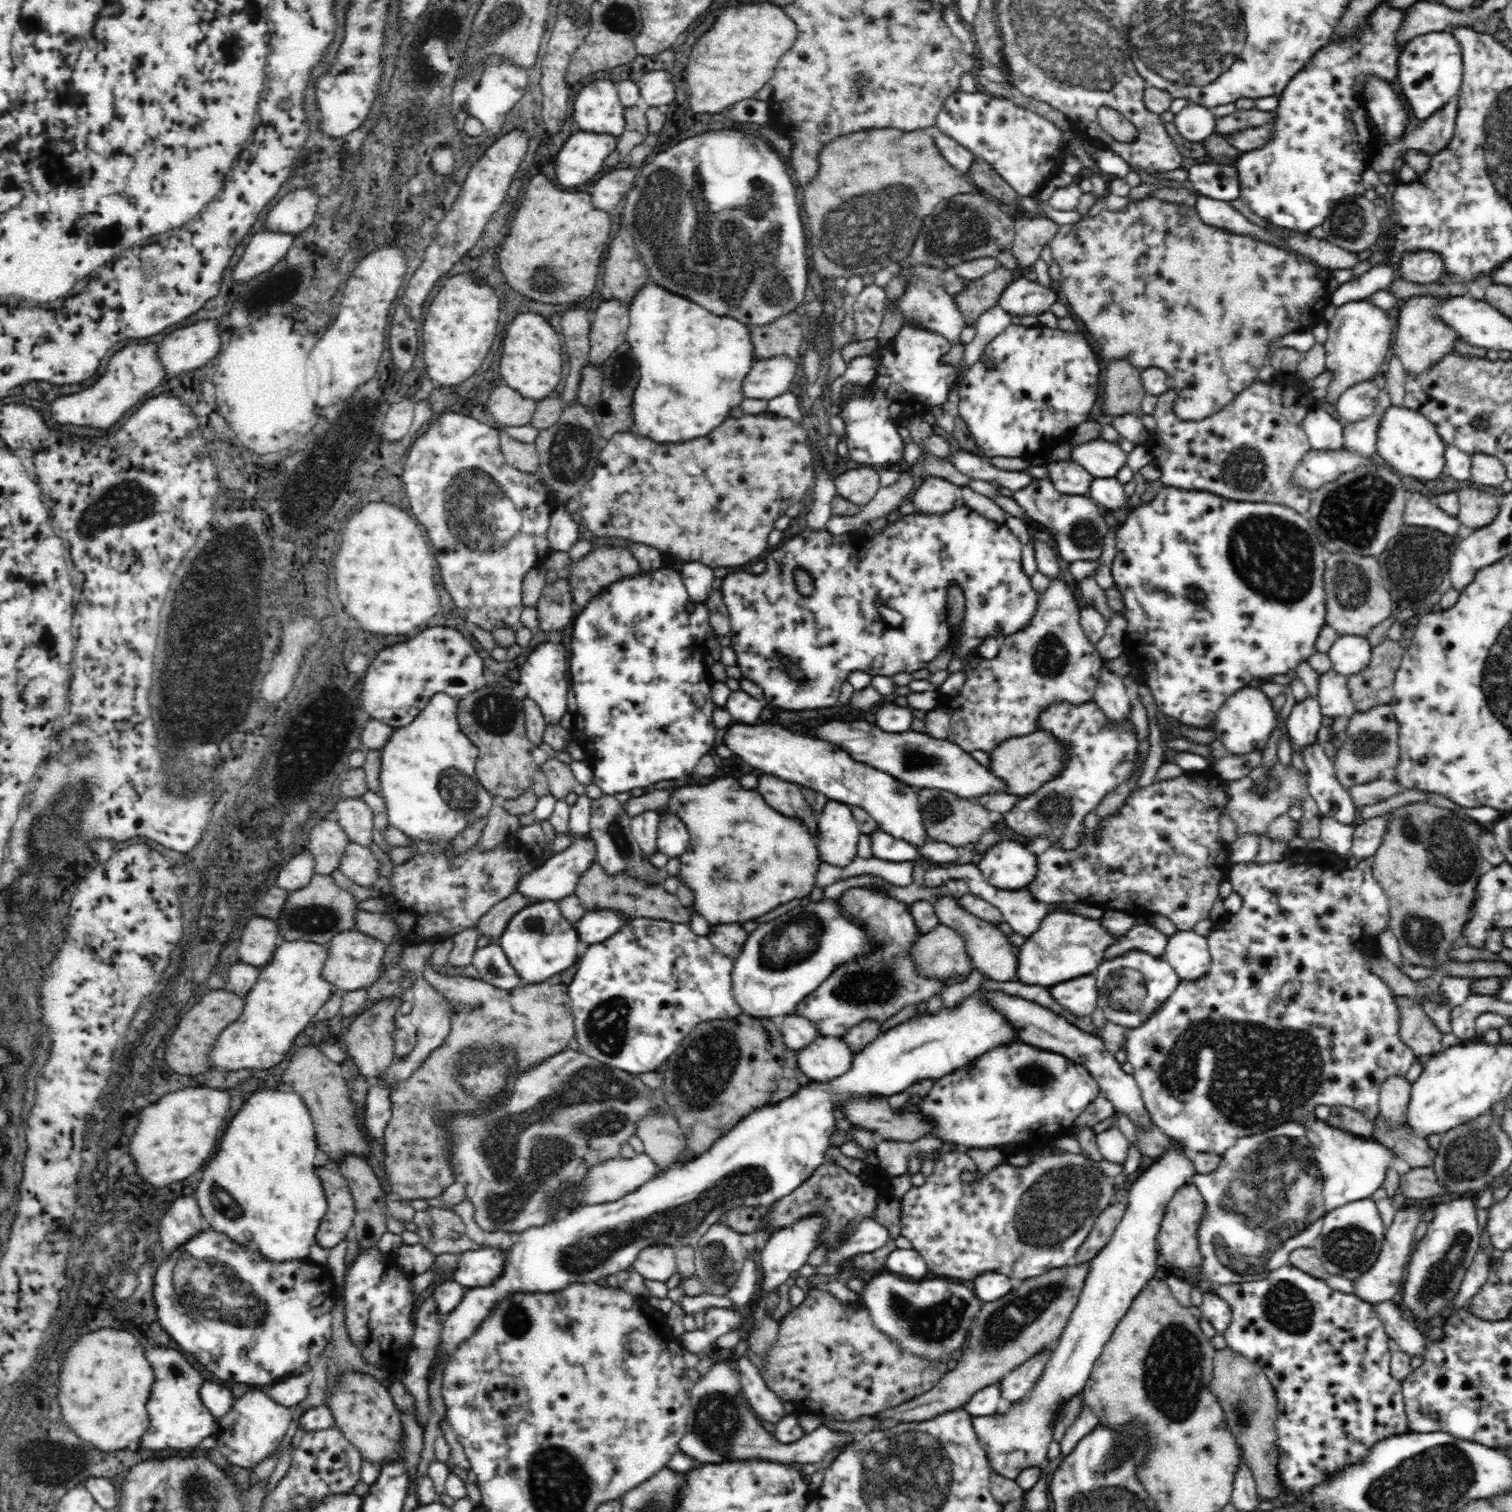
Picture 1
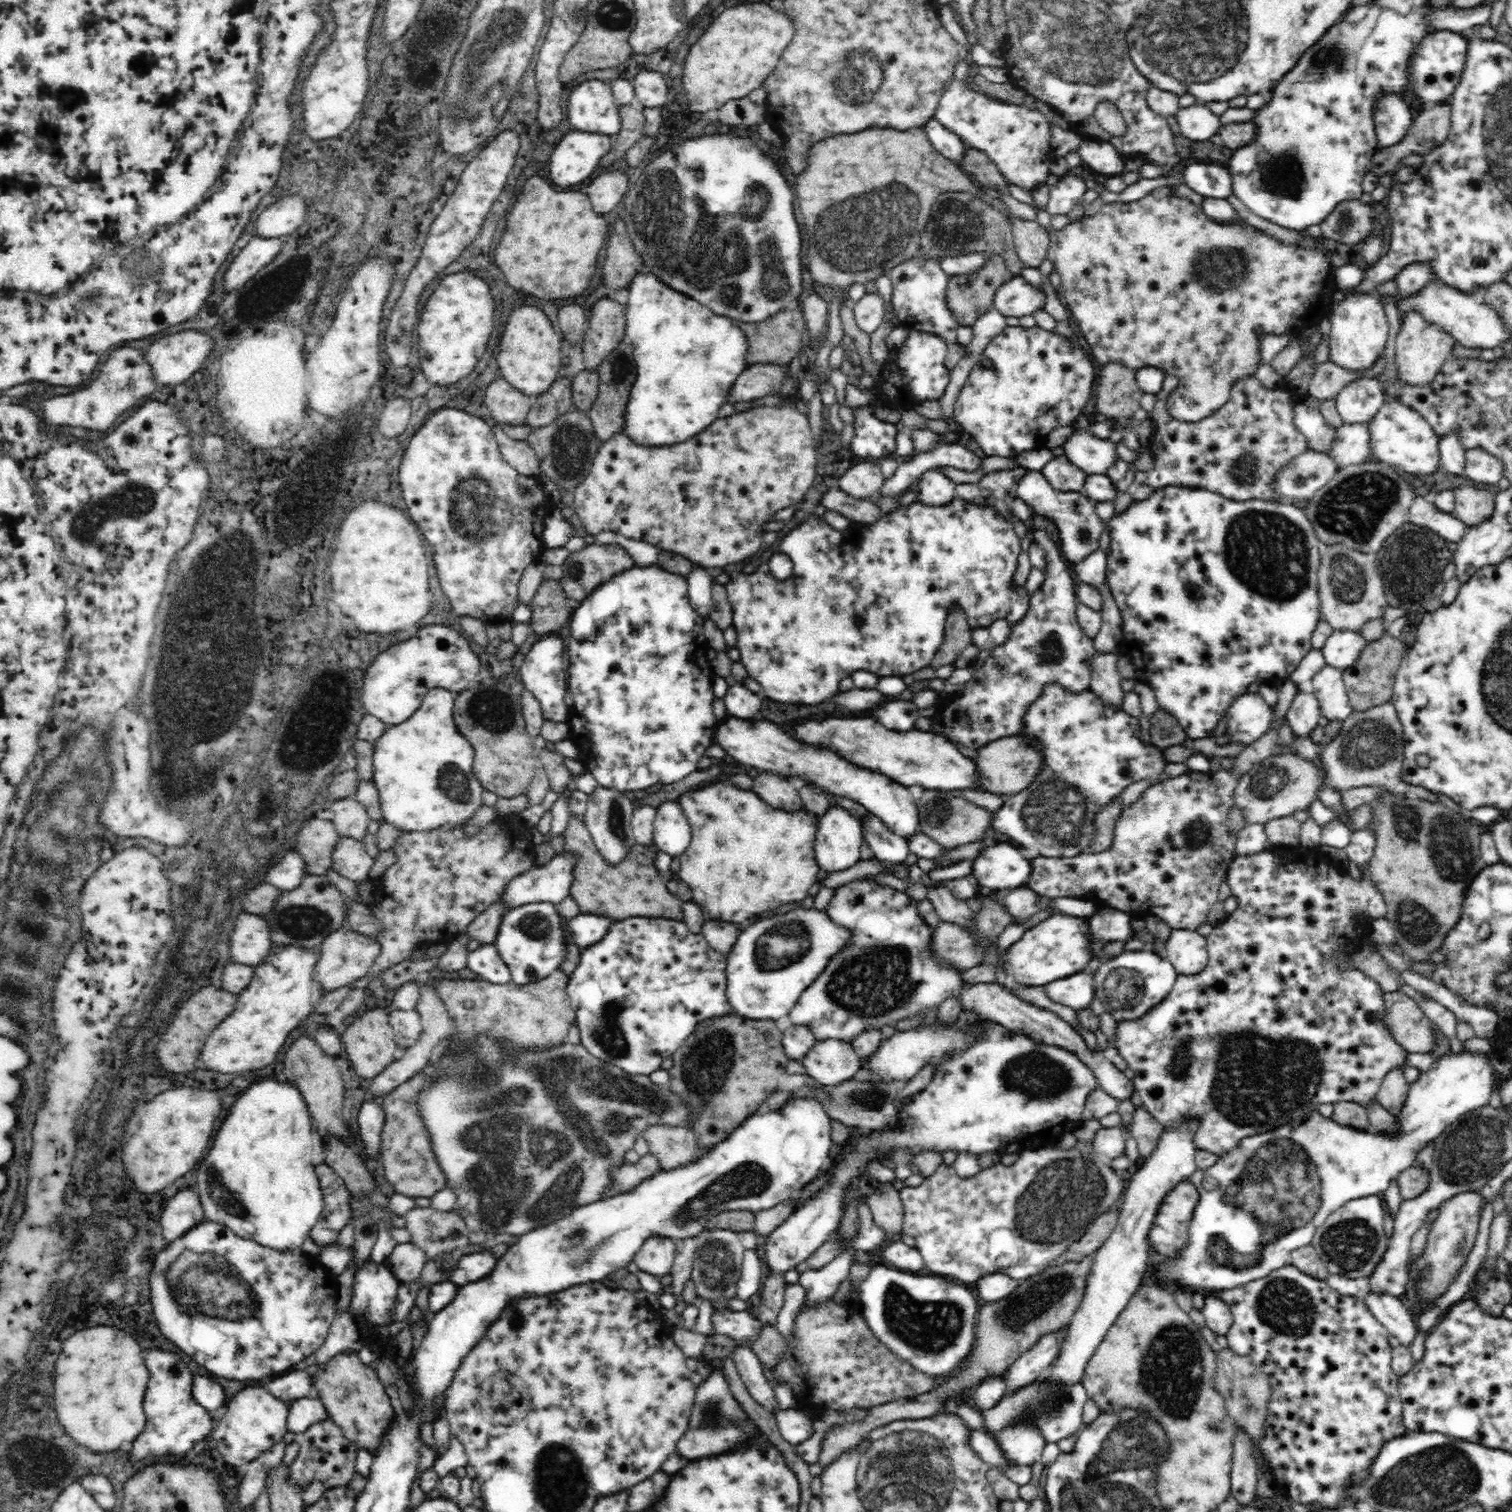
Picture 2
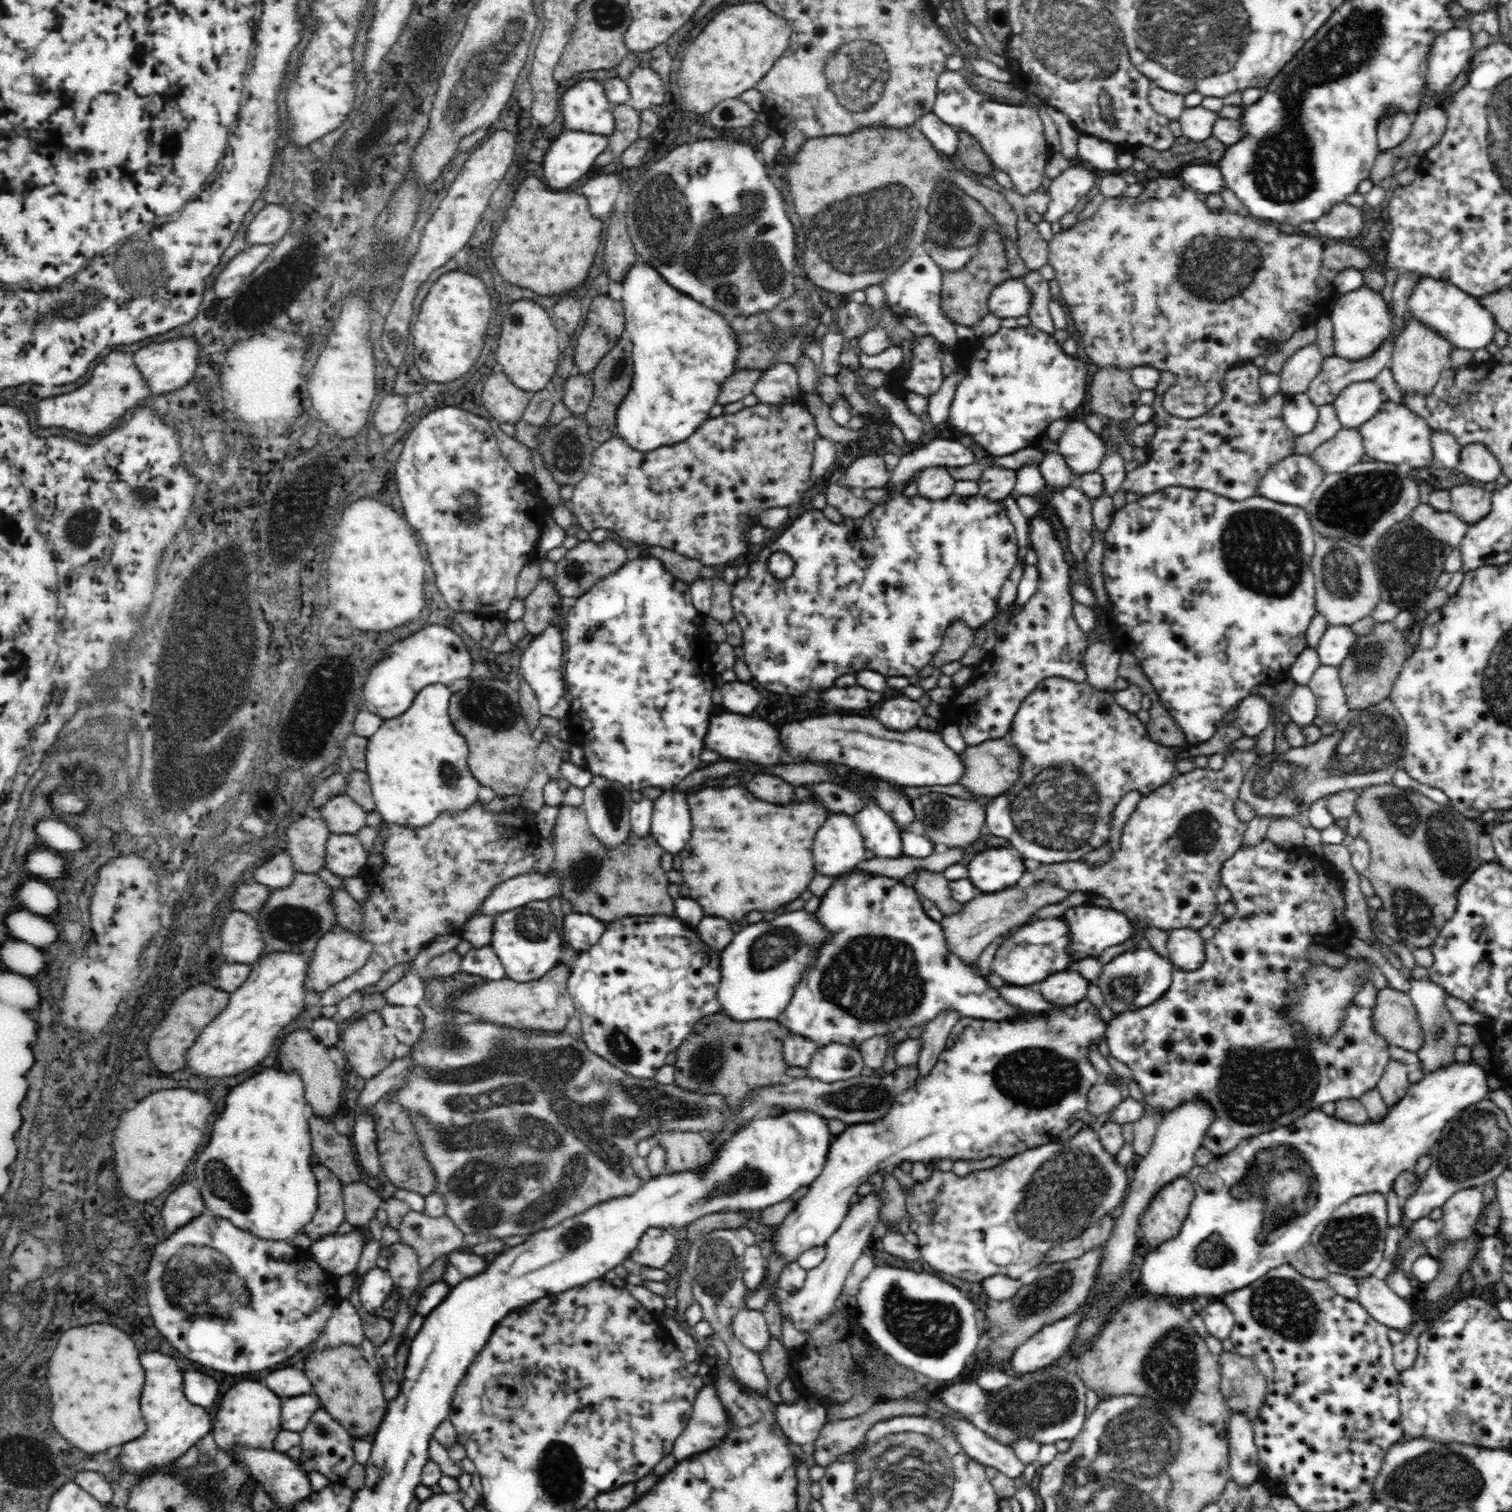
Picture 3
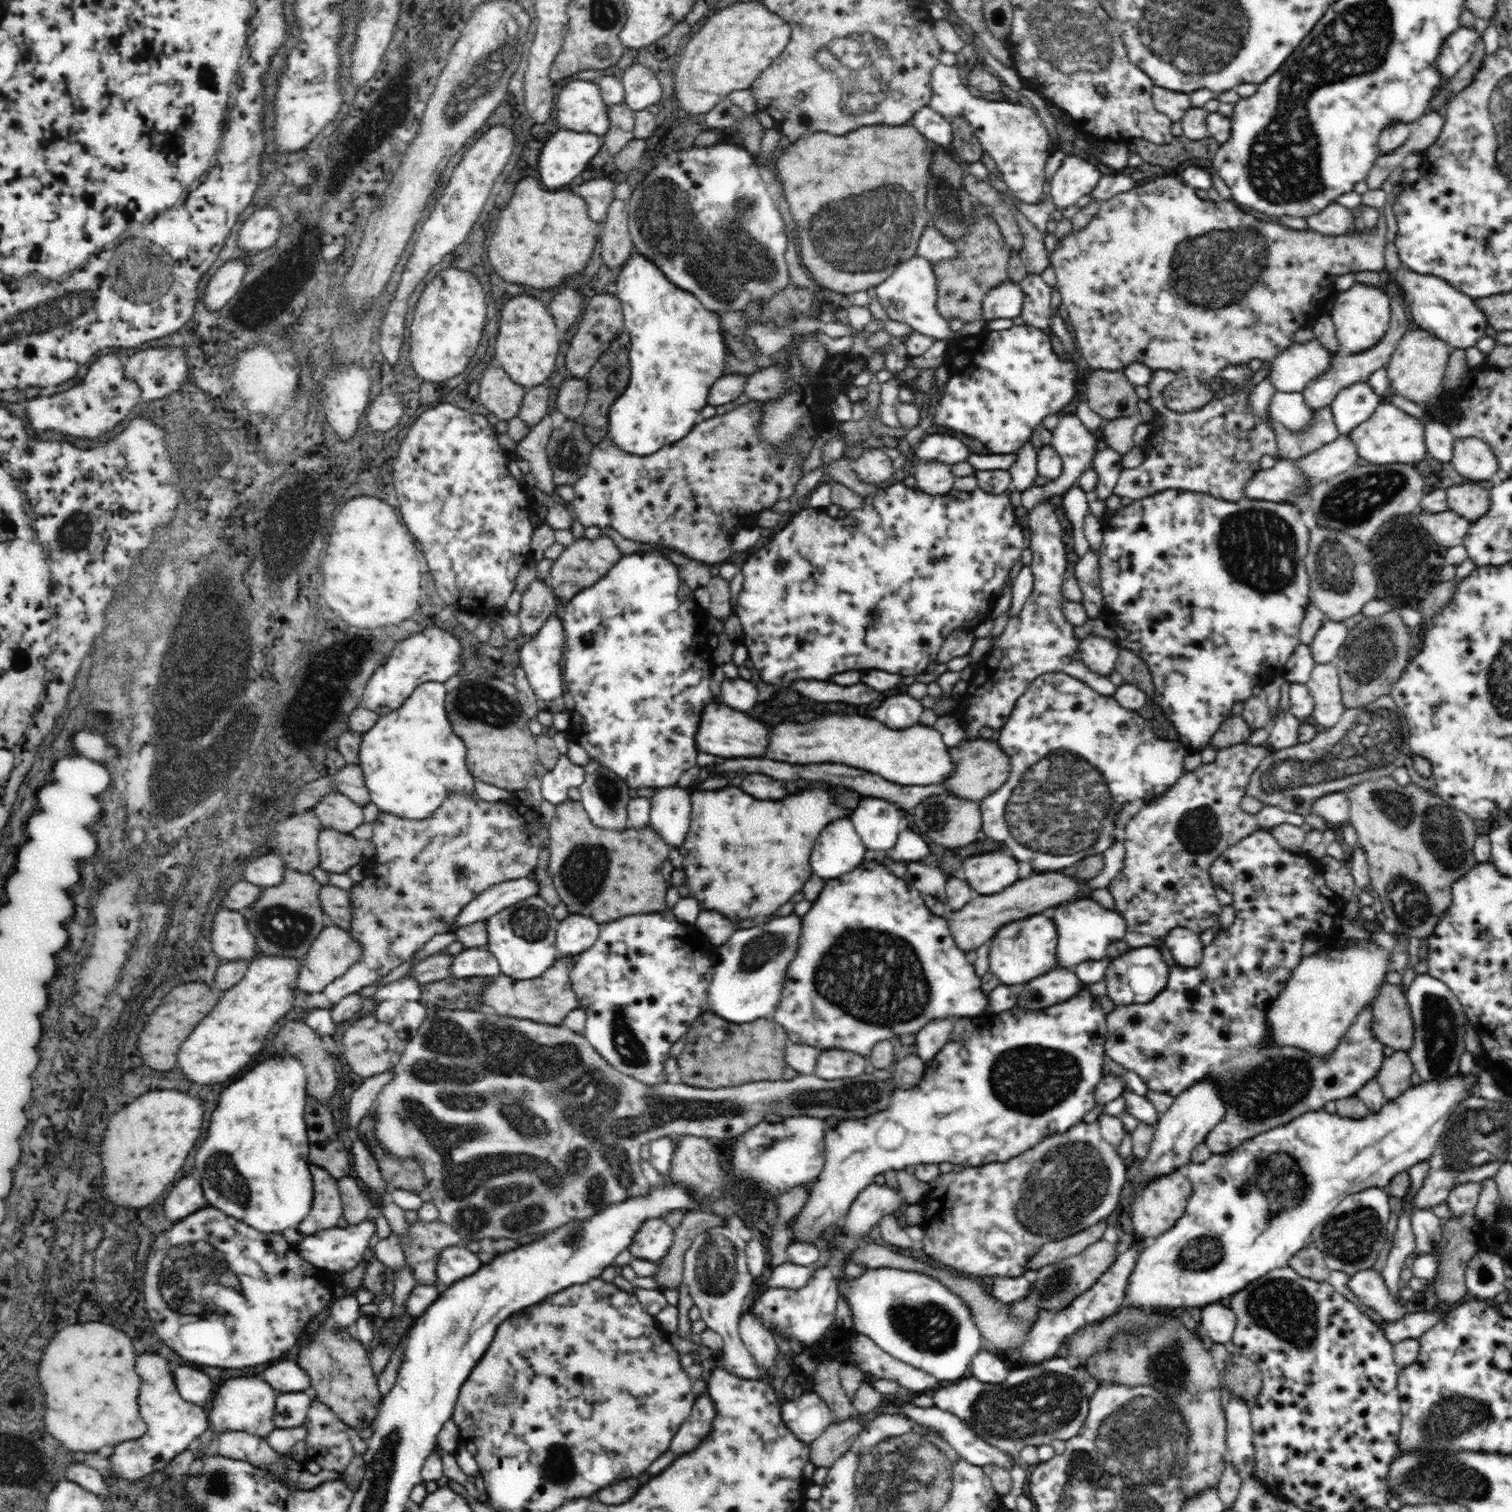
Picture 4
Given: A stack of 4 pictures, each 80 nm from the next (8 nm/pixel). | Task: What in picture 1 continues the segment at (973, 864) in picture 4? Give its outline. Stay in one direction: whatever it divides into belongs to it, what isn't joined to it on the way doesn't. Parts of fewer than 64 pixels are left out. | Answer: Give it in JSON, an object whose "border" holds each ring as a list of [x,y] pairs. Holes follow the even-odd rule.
{"border":[[[1005,838],[993,845],[977,865],[987,882],[996,888],[1017,891],[1034,880],[1040,860],[1039,851],[1028,844]]]}

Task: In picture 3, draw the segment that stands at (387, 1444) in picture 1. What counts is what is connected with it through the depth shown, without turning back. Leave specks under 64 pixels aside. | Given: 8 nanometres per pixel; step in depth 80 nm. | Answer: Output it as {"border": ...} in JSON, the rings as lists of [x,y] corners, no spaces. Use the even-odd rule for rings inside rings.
{"border":[[[344,1344],[334,1350],[314,1352],[314,1356],[306,1362],[305,1375],[311,1380],[312,1394],[320,1398],[322,1408],[348,1431],[350,1437],[372,1441],[385,1415],[386,1398],[377,1368],[370,1366],[360,1350]]]}

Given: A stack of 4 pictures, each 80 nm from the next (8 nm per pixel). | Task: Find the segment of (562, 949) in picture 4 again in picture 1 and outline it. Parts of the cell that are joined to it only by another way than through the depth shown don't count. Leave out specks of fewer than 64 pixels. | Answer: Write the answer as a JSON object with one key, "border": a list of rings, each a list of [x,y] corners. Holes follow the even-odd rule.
{"border":[[[604,908],[603,910],[587,910],[574,925],[579,940],[591,945],[605,941],[630,920],[632,920],[631,916],[626,916],[623,912]]]}

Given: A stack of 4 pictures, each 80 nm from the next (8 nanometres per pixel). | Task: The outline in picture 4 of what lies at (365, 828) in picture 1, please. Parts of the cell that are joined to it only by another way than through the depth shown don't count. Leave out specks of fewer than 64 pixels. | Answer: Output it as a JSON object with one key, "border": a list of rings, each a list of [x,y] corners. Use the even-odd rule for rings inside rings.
{"border":[[[332,792],[324,797],[312,810],[326,829],[350,833],[364,823],[362,807],[344,794]]]}

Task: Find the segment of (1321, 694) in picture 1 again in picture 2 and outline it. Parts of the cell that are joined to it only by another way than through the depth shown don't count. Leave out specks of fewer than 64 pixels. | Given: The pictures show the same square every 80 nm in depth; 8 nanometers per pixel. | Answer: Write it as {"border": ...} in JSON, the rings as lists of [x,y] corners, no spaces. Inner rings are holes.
{"border":[[[1326,665],[1314,675],[1313,693],[1319,702],[1322,717],[1330,721],[1344,721],[1354,710],[1349,703],[1349,696],[1343,679],[1343,670]]]}

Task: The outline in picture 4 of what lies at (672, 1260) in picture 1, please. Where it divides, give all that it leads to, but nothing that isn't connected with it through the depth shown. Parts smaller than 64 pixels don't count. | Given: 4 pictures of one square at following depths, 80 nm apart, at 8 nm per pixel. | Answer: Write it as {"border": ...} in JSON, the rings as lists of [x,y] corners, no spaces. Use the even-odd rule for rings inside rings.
{"border":[[[658,1217],[644,1222],[628,1248],[633,1258],[659,1264],[668,1256],[675,1240],[675,1231],[663,1219]]]}

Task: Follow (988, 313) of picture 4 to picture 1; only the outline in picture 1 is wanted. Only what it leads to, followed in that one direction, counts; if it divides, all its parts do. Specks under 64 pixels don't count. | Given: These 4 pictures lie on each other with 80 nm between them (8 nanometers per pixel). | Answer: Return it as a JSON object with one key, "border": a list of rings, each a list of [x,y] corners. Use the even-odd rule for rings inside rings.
{"border":[[[1026,277],[1013,281],[1003,293],[999,302],[1000,308],[1018,317],[1050,312],[1050,308],[1060,302],[1054,285],[1044,286],[1038,281],[1031,282]]]}

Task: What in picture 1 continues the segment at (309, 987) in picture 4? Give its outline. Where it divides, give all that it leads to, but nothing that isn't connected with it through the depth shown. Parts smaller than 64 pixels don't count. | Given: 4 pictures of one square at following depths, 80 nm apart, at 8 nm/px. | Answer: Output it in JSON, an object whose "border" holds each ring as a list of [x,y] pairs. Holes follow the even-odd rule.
{"border":[[[344,931],[332,937],[328,958],[324,961],[322,976],[333,983],[334,990],[353,991],[367,989],[378,982],[383,973],[385,944],[362,931]]]}

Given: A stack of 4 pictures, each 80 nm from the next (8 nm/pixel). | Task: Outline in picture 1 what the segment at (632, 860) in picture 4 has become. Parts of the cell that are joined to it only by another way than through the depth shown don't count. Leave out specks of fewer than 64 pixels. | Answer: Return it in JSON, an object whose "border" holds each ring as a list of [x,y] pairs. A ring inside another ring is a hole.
{"border":[[[598,863],[591,864],[582,872],[578,884],[575,886],[575,895],[580,898],[584,908],[590,910],[603,910],[611,908],[617,912],[623,912],[626,916],[642,917],[647,919],[674,921],[682,924],[690,924],[691,909],[678,901],[678,897],[670,894],[660,884],[648,884],[645,880],[634,879],[634,876],[626,875],[625,872],[617,875],[606,875],[604,869]]]}

